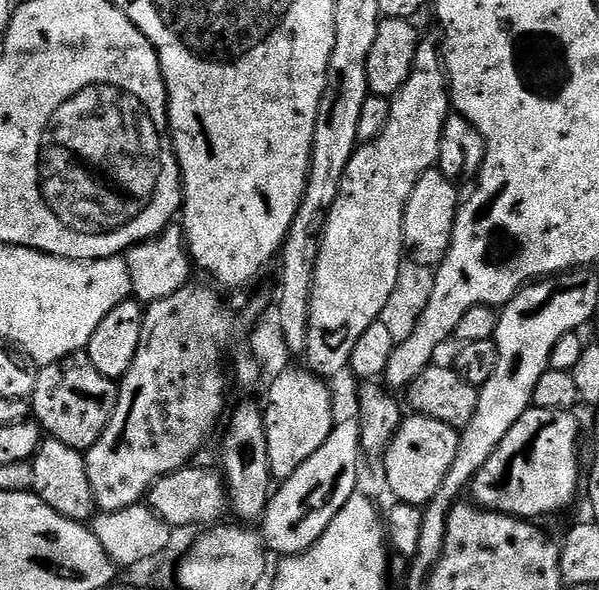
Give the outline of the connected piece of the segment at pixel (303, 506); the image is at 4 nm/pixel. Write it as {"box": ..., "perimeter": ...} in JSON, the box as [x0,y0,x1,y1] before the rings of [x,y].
{"box":[261,417,361,556],"perimeter":[[[353,417],[345,420],[342,418],[336,422],[325,444],[321,445],[321,449],[317,449],[317,453],[313,453],[313,457],[309,457],[309,461],[305,461],[305,465],[301,465],[301,469],[297,469],[297,473],[293,473],[293,477],[282,480],[278,484],[277,490],[267,500],[267,508],[261,520],[263,539],[276,551],[276,556],[300,555],[302,551],[308,551],[319,540],[321,533],[325,533],[325,529],[333,521],[333,517],[344,507],[349,497],[356,494],[357,471],[359,463],[361,464],[359,447],[358,420]]]}

